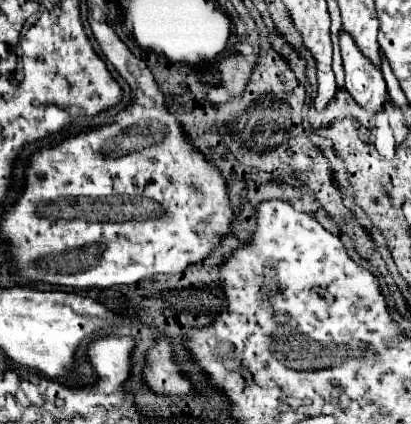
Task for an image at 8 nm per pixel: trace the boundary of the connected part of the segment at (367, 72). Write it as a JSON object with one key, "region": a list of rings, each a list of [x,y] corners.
{"region":[[[339,30],[339,48],[345,70],[345,88],[357,104],[369,112],[377,112],[387,102],[387,86],[381,70],[355,48],[355,40],[343,30]]]}

